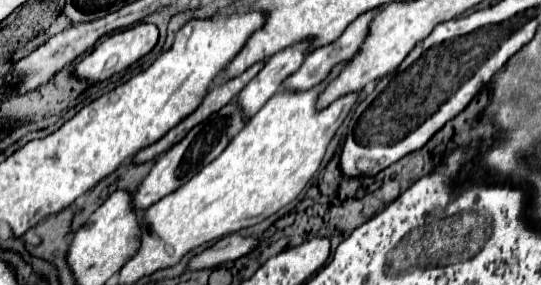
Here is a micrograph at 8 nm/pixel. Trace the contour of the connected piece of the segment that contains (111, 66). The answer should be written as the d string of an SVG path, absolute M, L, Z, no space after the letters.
M146 22L134 24L126 30L120 30L120 32L114 32L112 36L108 36L100 46L96 46L88 56L84 56L75 65L74 74L89 85L108 80L112 74L126 70L128 66L138 62L142 56L146 56L156 46L156 42L158 42L158 28L154 24L146 24Z

